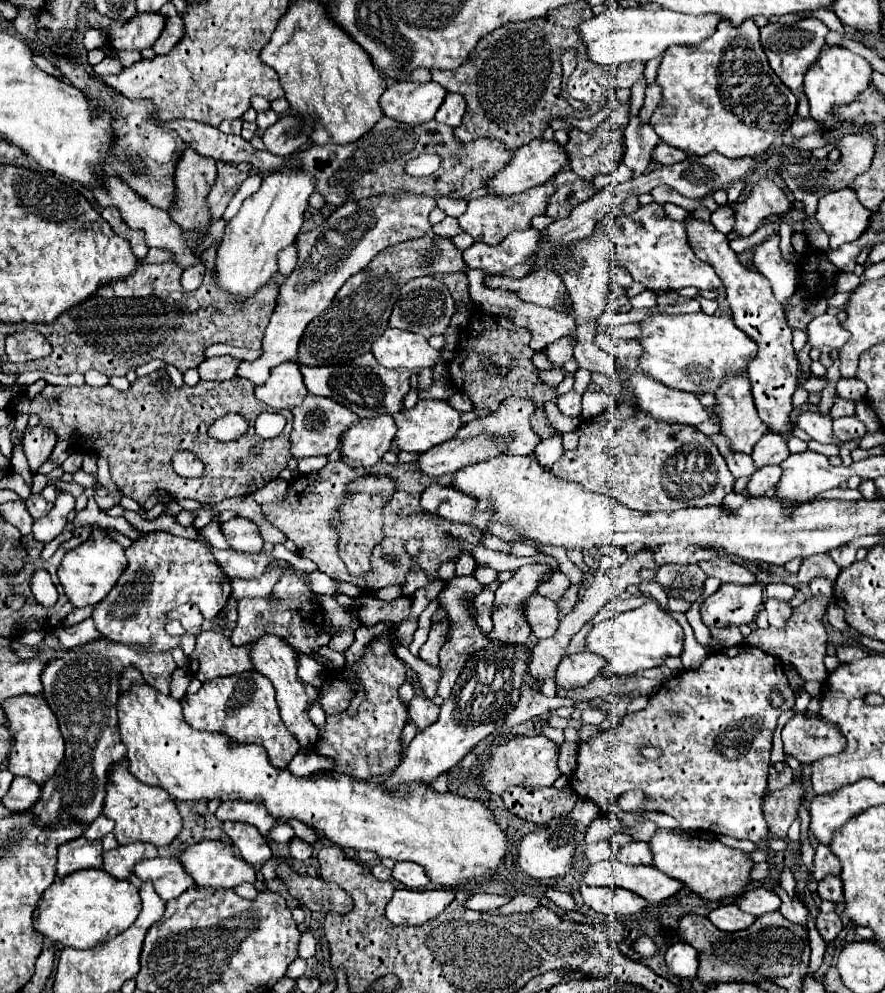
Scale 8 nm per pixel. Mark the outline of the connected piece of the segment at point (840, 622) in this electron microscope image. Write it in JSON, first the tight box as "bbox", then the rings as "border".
{"bbox":[827,605,851,633],"border":[[[831,605],[831,607],[827,609],[827,621],[829,621],[833,627],[837,627],[841,633],[851,629],[851,625],[847,625],[847,621],[845,621],[845,613],[843,613],[843,609],[837,607],[837,605]]]}

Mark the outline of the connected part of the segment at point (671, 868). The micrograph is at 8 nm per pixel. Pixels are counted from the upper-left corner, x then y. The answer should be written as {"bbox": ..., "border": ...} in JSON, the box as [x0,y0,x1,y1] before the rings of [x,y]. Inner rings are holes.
{"bbox":[649,829,755,903],"border":[[[659,829],[649,841],[649,845],[653,853],[653,865],[665,875],[681,881],[685,887],[689,887],[689,891],[693,891],[705,901],[717,901],[717,903],[725,899],[735,901],[751,885],[751,869],[755,863],[749,857],[749,853],[727,847],[721,841],[709,843],[697,837],[693,839],[679,837],[669,829]]]}

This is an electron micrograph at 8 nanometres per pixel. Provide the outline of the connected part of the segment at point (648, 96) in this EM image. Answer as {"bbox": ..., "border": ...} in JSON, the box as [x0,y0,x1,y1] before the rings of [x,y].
{"bbox":[641,83,661,121],"border":[[[653,83],[645,91],[645,103],[643,103],[643,109],[641,109],[641,121],[647,121],[651,117],[651,113],[659,105],[659,101],[661,101],[661,87],[657,83]]]}

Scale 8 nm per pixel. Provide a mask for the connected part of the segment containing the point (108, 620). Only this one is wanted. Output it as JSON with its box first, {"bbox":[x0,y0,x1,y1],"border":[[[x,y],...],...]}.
{"bbox":[93,531,231,651],"border":[[[167,531],[143,533],[139,539],[133,539],[133,545],[125,549],[127,567],[123,569],[117,585],[109,595],[95,605],[93,621],[97,631],[111,641],[133,645],[133,647],[151,647],[153,651],[169,651],[179,647],[179,637],[165,633],[165,615],[183,605],[195,603],[205,619],[213,619],[225,607],[225,581],[227,581],[227,601],[231,597],[229,579],[223,575],[215,557],[193,539],[177,537]]]}

